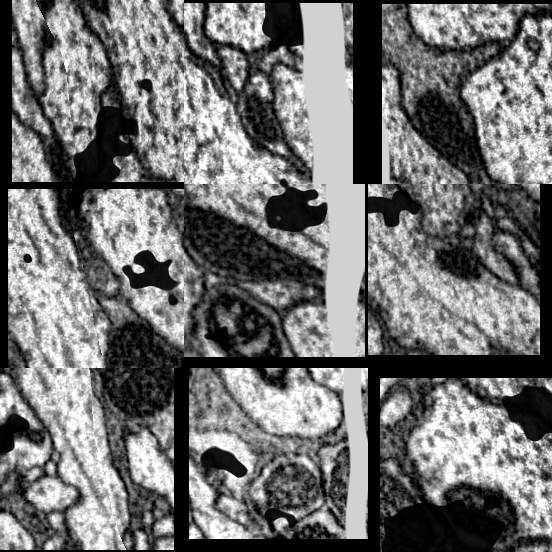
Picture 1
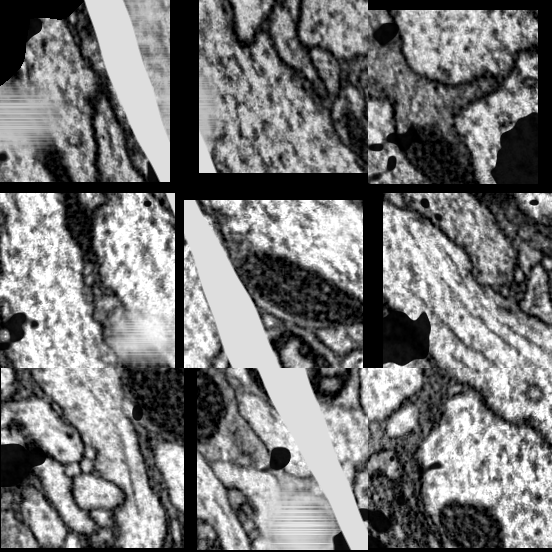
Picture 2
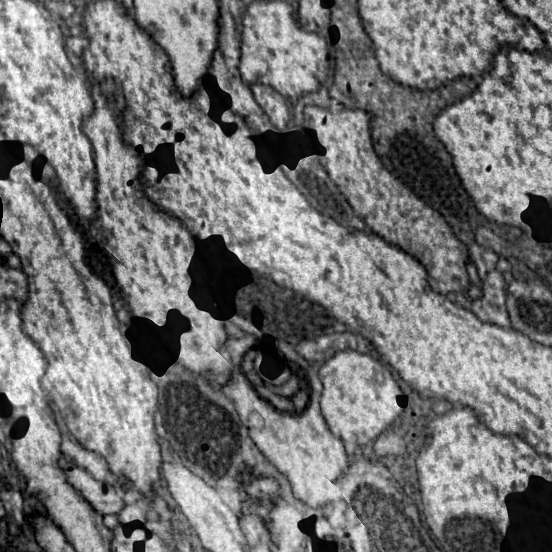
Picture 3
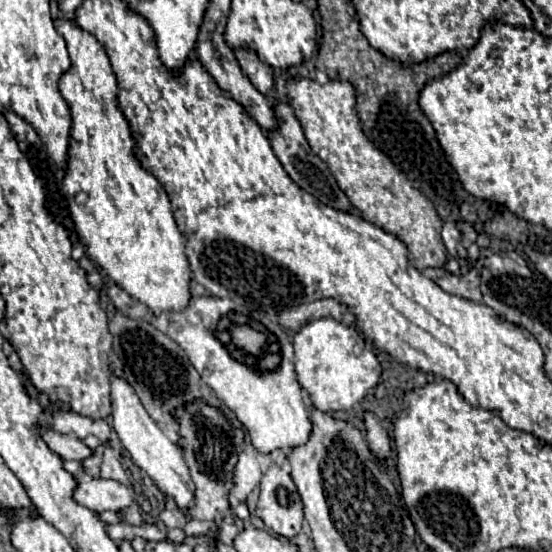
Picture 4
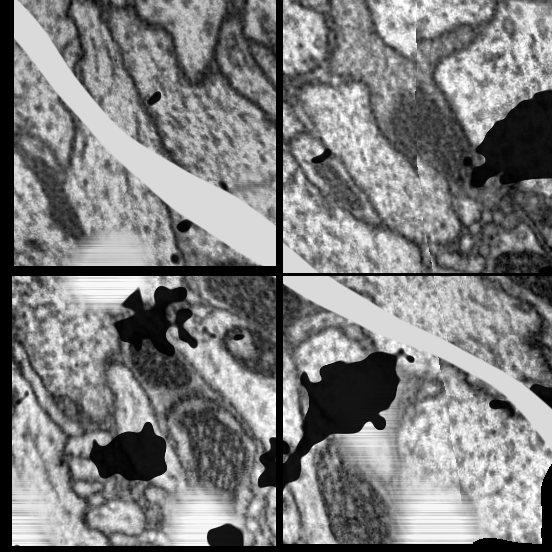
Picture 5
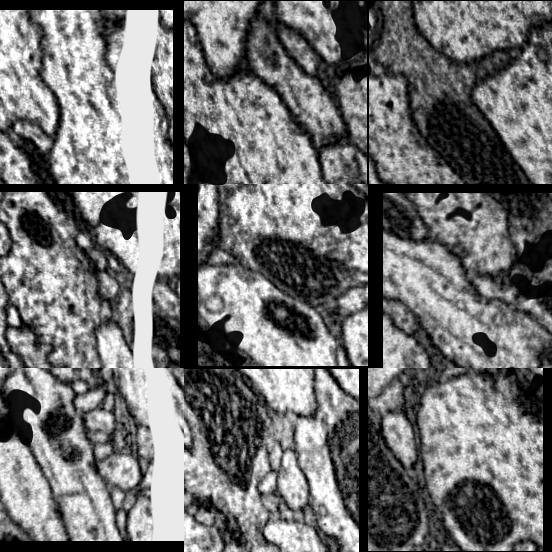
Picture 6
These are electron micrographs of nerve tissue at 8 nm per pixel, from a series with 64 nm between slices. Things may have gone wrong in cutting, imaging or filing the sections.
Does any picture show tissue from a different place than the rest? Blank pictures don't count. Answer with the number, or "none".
none

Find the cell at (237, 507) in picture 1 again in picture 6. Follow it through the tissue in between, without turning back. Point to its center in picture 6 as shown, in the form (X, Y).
(304, 542)

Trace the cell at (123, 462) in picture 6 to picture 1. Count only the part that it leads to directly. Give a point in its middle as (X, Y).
(50, 494)

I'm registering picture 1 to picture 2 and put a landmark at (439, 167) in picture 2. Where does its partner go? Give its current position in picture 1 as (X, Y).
(445, 134)

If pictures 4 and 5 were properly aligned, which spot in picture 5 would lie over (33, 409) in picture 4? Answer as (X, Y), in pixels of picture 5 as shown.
(41, 421)

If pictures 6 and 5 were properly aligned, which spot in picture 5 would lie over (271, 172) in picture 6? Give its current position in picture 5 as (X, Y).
(262, 172)

